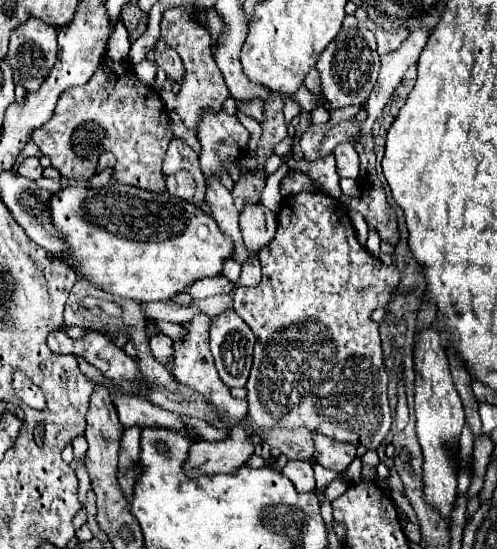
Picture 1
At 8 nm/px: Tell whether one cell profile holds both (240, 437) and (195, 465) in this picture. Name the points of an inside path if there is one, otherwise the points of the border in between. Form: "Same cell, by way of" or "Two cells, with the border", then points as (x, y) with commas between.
Same cell, by way of (222, 451), (201, 457)

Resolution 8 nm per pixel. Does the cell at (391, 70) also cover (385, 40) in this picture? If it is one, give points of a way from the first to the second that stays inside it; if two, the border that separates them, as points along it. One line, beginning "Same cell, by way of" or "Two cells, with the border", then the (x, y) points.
Two cells, with the border (381, 56), (387, 55), (388, 53), (398, 50), (404, 44), (404, 41), (406, 41), (406, 39), (411, 35), (411, 32)

